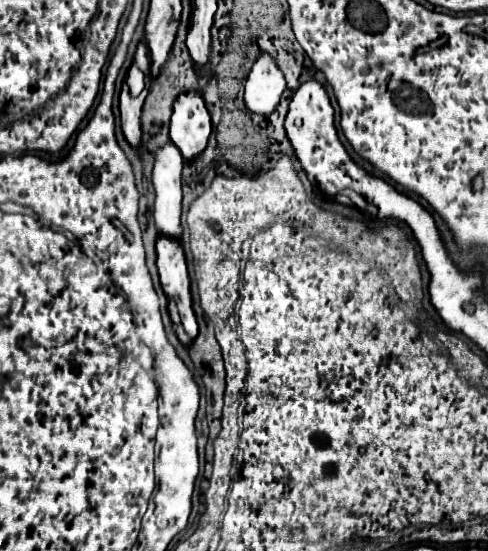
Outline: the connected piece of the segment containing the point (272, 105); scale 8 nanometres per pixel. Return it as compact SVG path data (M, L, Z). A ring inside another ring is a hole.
M262 54L246 78L244 104L254 116L270 116L280 104L286 82L268 54Z

